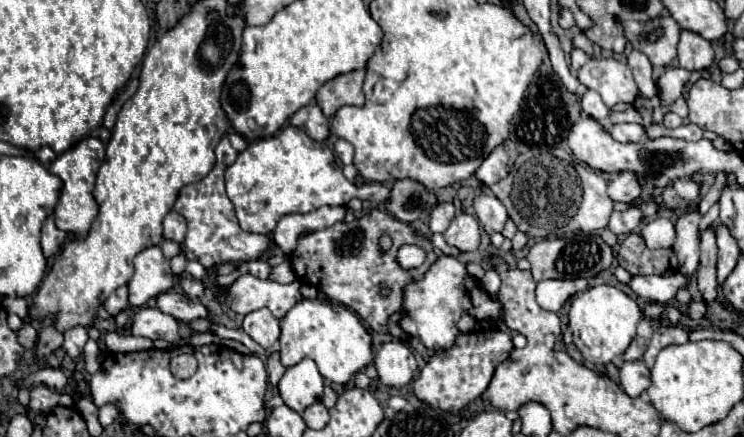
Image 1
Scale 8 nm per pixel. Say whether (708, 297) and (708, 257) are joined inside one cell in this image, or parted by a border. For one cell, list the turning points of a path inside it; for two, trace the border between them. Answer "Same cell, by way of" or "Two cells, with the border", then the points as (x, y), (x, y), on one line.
Same cell, by way of (709, 277)

